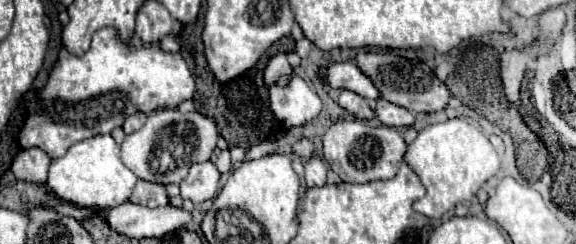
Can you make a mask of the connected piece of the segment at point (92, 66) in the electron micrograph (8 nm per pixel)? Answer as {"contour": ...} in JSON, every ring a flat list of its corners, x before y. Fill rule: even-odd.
{"contour":[[102,28,94,34,92,46,84,56,72,56,62,48,46,88,38,94,26,94,26,122,18,134,18,142,22,148,38,146,50,158,60,158,72,144,96,134,108,134,112,128,122,126,124,120,138,110,150,114,152,110,176,108,182,100,190,100,194,92,194,78,180,54,168,54,156,44,132,48,130,44,122,44,118,40,114,28]]}

